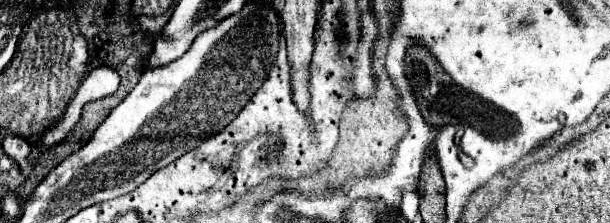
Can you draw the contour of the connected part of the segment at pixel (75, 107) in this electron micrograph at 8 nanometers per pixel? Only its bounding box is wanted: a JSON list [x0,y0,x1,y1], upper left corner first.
[40,65,120,149]

